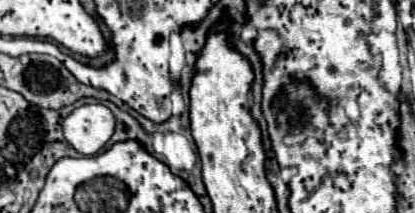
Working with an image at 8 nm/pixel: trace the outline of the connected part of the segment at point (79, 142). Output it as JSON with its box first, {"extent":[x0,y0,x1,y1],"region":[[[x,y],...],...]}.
{"extent":[63,104,115,156],"region":[[[83,104],[63,120],[65,140],[85,156],[97,154],[113,136],[115,118],[103,104]]]}

